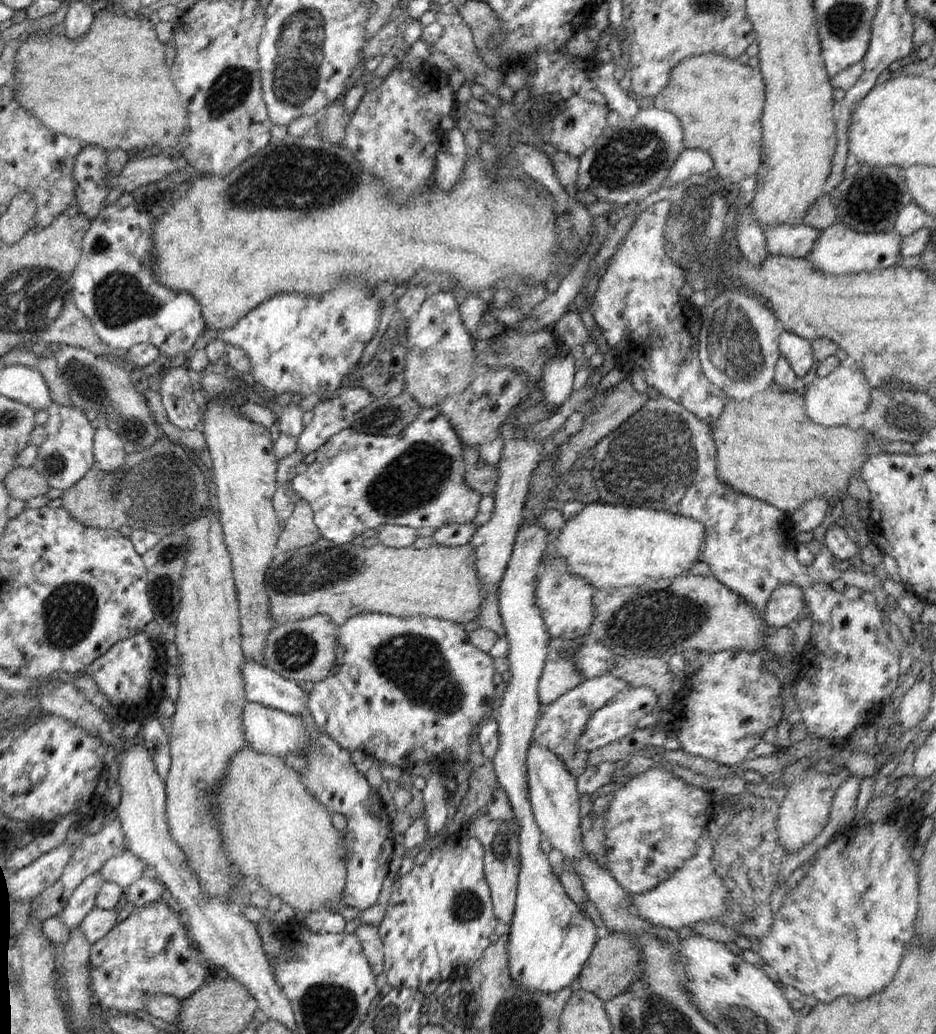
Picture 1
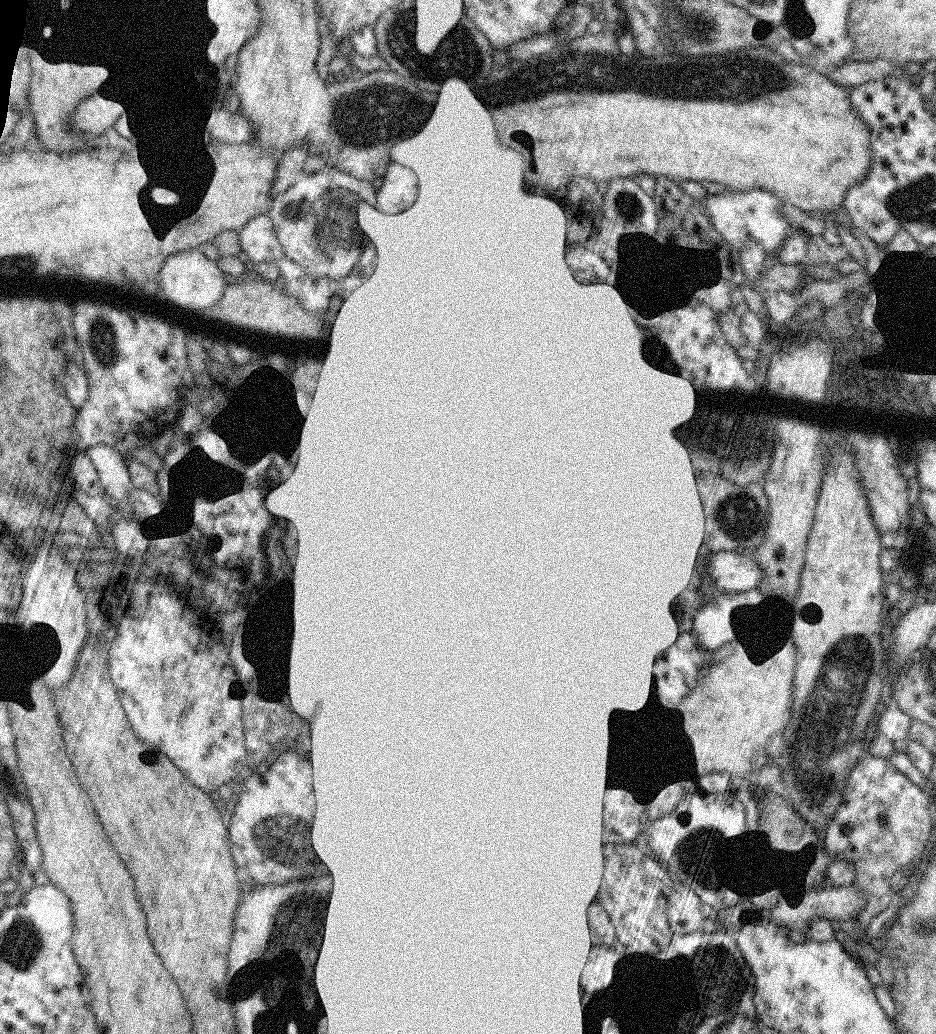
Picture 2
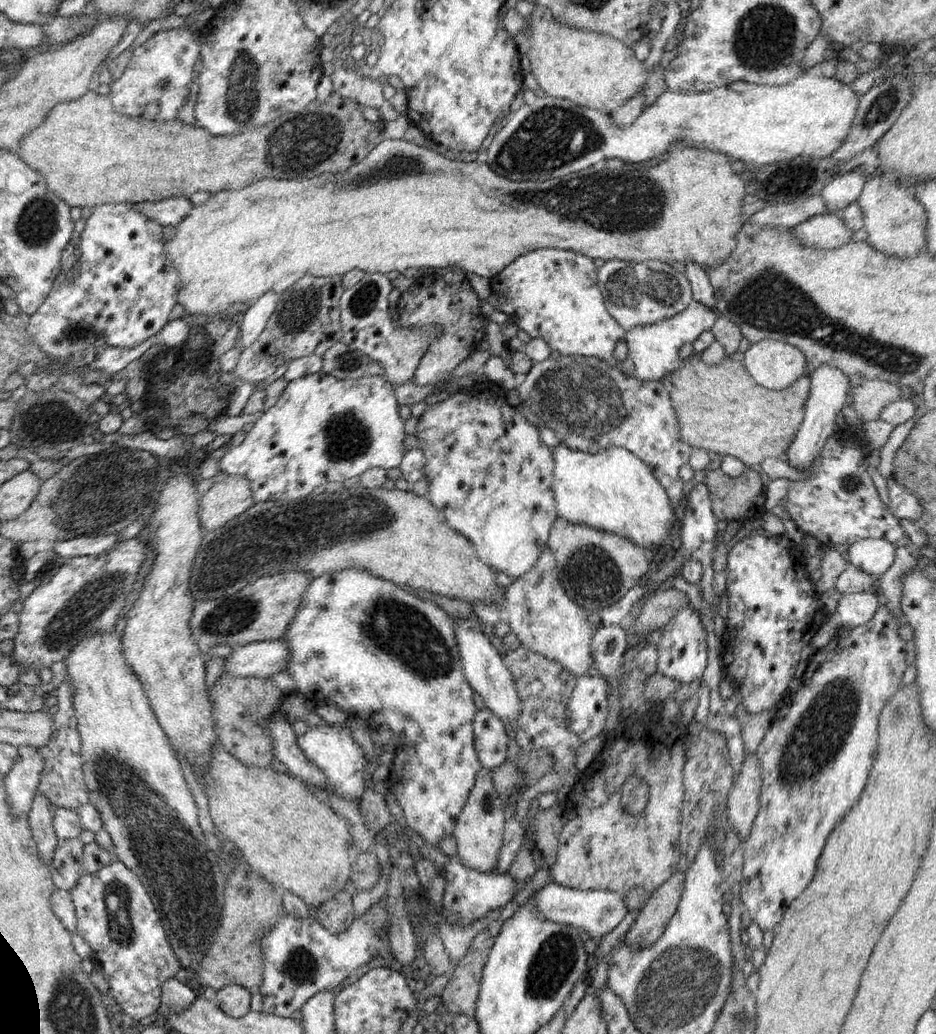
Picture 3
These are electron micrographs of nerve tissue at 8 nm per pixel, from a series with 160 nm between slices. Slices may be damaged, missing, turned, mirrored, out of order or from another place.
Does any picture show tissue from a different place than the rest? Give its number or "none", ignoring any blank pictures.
none

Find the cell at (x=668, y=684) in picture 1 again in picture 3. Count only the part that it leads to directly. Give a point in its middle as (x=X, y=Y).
(x=657, y=610)

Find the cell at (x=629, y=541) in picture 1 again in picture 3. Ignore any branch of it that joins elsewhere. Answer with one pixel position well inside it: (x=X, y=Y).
(x=621, y=491)

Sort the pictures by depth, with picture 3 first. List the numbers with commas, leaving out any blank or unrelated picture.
3, 2, 1

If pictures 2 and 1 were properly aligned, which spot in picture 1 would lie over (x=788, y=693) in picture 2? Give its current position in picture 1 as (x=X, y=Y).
(x=259, y=833)

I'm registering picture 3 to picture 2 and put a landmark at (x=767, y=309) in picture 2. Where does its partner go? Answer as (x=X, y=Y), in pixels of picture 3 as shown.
(x=225, y=398)

